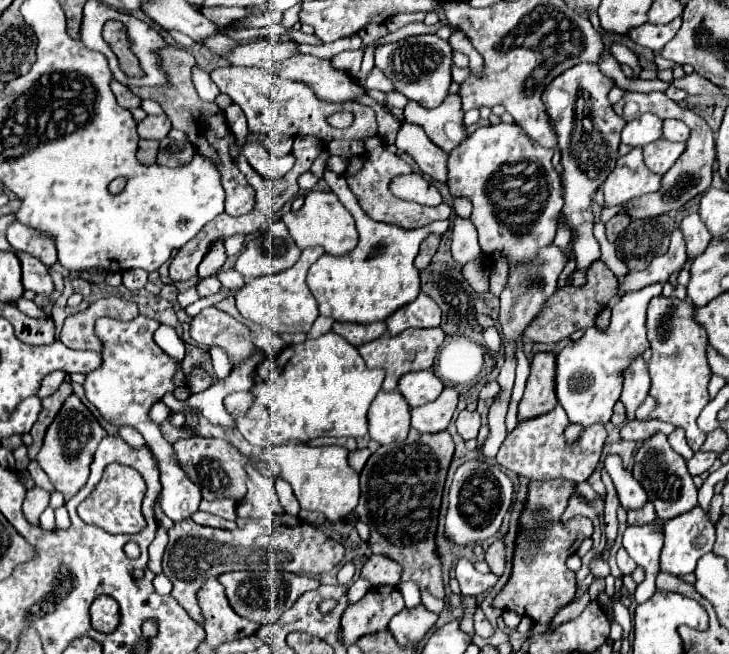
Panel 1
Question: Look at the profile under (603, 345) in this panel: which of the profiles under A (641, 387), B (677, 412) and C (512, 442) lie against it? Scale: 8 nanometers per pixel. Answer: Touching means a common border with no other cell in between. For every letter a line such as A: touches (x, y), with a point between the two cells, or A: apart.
A: touches (624, 374)
B: touches (645, 320)
C: touches (564, 411)

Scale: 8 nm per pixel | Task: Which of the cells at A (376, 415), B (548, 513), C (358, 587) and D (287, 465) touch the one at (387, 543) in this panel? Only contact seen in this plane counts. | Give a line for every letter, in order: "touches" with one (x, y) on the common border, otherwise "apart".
A: touches (398, 441)
B: apart
C: apart
D: touches (359, 494)

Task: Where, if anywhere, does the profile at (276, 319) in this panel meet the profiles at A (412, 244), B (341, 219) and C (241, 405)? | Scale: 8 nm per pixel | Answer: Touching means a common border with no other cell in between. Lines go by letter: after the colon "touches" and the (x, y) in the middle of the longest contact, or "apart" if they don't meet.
A: touches (308, 286)
B: touches (315, 246)
C: apart

